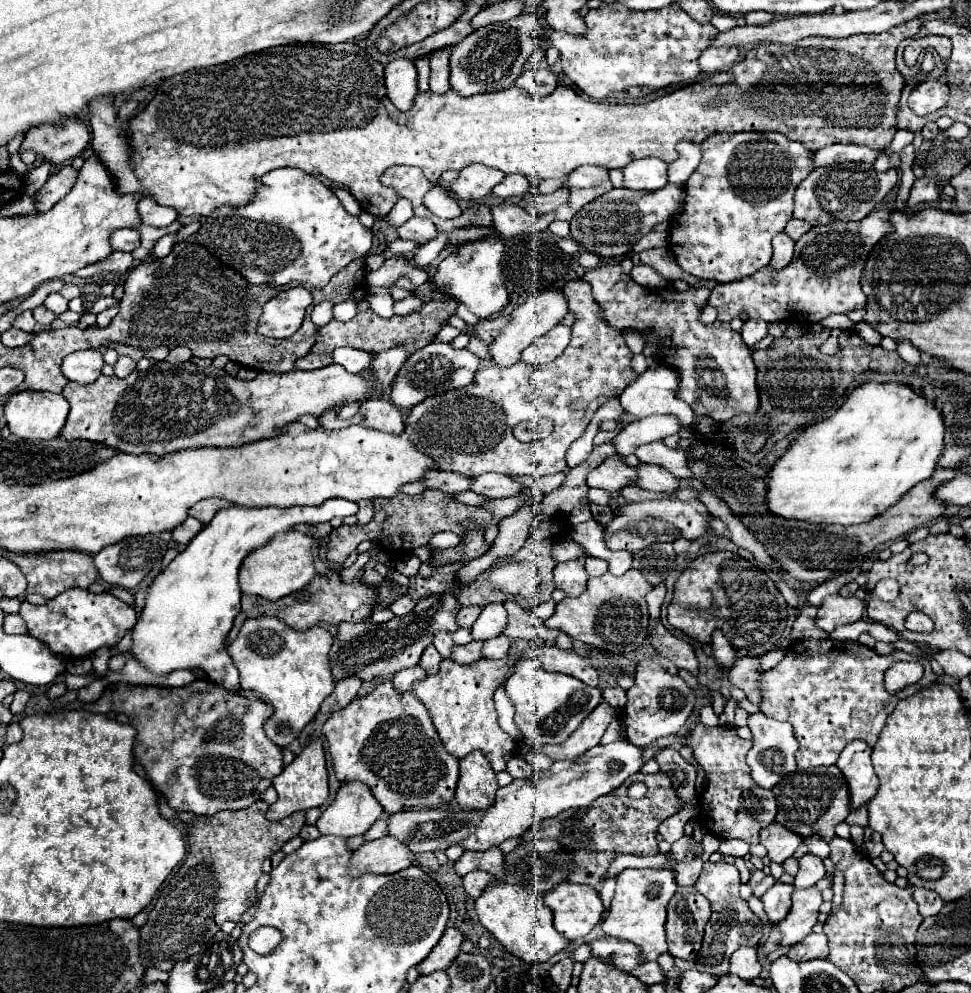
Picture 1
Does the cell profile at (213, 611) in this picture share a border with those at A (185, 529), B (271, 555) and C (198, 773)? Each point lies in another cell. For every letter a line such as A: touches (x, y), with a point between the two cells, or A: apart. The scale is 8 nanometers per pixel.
A: touches (196, 534)
B: touches (252, 552)
C: touches (221, 685)

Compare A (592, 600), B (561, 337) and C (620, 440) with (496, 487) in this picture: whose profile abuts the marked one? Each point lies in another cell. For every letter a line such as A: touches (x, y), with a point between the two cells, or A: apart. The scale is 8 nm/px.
A: apart
B: apart
C: apart

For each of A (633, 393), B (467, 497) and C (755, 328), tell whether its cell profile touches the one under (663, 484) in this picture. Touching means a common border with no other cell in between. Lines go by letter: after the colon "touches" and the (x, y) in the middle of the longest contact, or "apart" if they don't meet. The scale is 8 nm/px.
A: apart
B: apart
C: apart

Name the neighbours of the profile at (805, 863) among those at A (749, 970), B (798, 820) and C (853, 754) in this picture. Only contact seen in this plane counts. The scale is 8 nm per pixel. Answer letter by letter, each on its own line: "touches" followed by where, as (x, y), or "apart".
A: apart
B: apart
C: apart

